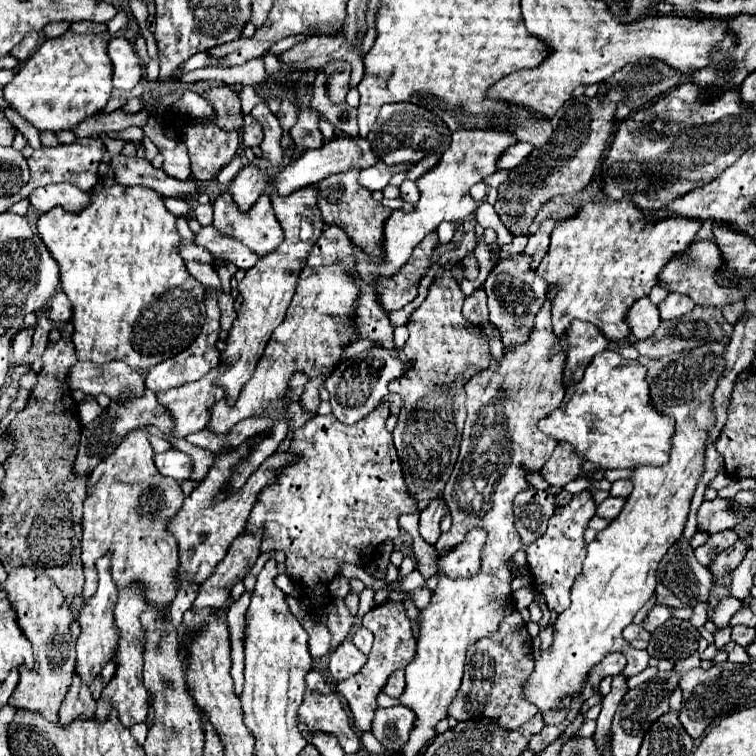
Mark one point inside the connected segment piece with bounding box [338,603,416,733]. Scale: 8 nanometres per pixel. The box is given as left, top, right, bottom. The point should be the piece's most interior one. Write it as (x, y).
(394, 647)

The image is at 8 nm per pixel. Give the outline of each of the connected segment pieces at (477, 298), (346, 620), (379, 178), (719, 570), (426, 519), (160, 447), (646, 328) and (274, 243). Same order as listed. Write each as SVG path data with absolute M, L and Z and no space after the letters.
M478 289L474 295L466 297L466 301L464 301L464 319L474 327L484 327L488 323L486 295L484 295L482 289Z
M334 599L332 601L332 613L326 615L326 627L332 633L332 641L330 641L330 651L334 651L352 631L354 625L354 615L350 615L350 611L346 609L342 599Z
M388 165L368 167L368 171L360 171L360 185L368 187L368 191L382 191L394 173L398 171L394 171L394 167Z
M738 539L732 547L728 547L726 551L722 551L722 553L712 561L712 565L710 565L712 575L718 579L718 577L722 577L724 573L732 573L732 571L742 563L746 551L748 551L746 541L744 541L744 539Z
M444 499L442 501L436 501L436 503L430 503L422 513L420 513L420 537L434 547L436 539L440 537L440 519L444 517L446 513L446 505L444 505Z
M149 425L147 426L147 430L150 434L149 441L154 449L156 454L165 452L170 448L173 448L172 444L164 439L164 433L162 433L156 426Z
M648 297L638 299L632 305L632 309L628 311L628 323L630 323L632 335L636 339L648 339L648 337L652 337L656 333L656 329L660 327L658 307Z
M260 197L248 215L238 215L236 219L228 219L230 229L228 237L248 245L258 255L266 255L274 251L282 243L282 227L272 211L272 203L268 197Z

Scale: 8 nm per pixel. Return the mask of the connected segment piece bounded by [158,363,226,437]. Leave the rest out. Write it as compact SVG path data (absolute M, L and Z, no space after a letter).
M220 363L214 367L204 379L196 383L186 383L182 387L170 389L166 393L160 393L160 405L166 407L166 411L174 419L174 437L186 437L190 433L198 433L208 425L210 419L210 407L224 397L224 391L214 385L214 379L226 371L226 365Z

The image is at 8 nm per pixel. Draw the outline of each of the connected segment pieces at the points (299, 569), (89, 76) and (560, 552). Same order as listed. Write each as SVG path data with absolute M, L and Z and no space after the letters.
M382 403L370 415L360 419L354 425L344 425L334 415L316 415L306 421L300 429L294 431L290 449L300 453L292 465L280 471L278 481L266 487L250 513L250 519L244 527L244 533L262 531L260 551L282 551L286 553L286 575L294 585L300 587L298 603L310 615L316 605L328 605L328 583L340 573L344 563L366 567L372 563L374 551L380 543L396 539L400 533L398 517L402 513L418 511L416 501L408 495L404 487L404 477L400 461L392 443L392 435L386 429L386 419L390 411Z
M66 31L56 39L46 39L32 57L22 65L22 69L14 75L14 79L4 87L4 97L18 115L22 115L28 123L32 123L38 131L64 131L74 129L86 117L96 115L112 97L112 63L108 59L108 39L106 33L72 33Z
M582 491L578 495L572 495L570 503L564 507L556 507L546 535L524 547L528 567L532 573L534 589L544 595L546 605L554 613L562 613L570 605L570 589L576 581L576 577L582 571L582 561L586 557L586 543L584 543L584 531L588 527L588 521L594 517L594 501L588 491Z

